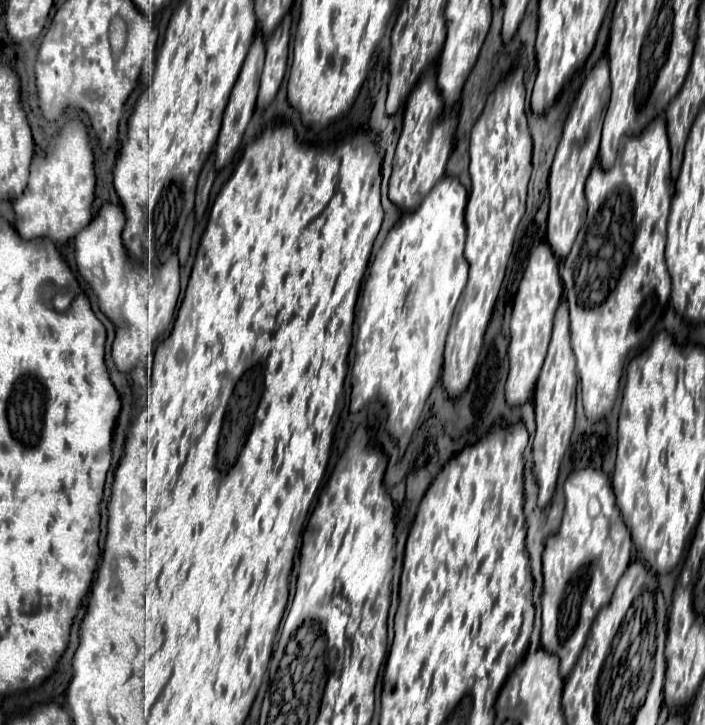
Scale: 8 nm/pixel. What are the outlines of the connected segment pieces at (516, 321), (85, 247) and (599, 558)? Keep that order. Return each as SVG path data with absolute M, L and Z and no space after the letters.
M540 244L530 252L528 268L524 272L524 278L520 282L520 288L514 298L514 310L512 310L512 322L510 322L510 374L506 380L506 402L510 406L522 406L526 404L536 386L536 378L540 374L540 368L544 364L548 342L552 336L552 322L554 314L560 306L562 298L562 280L558 272L558 260L552 254L548 244Z
M104 204L98 216L74 238L78 272L88 282L92 292L98 296L100 310L114 324L122 324L122 306L124 306L124 292L126 292L126 248L120 238L122 228L124 228L122 208L114 204Z
M584 468L578 472L572 472L564 484L564 496L566 496L566 510L562 518L562 526L556 536L550 536L546 540L546 548L542 554L542 574L544 574L544 588L542 588L542 648L556 654L560 658L560 674L562 678L568 678L572 672L588 630L598 616L600 608L604 608L626 572L632 556L632 538L630 532L616 508L614 492L612 492L612 480L602 470Z

